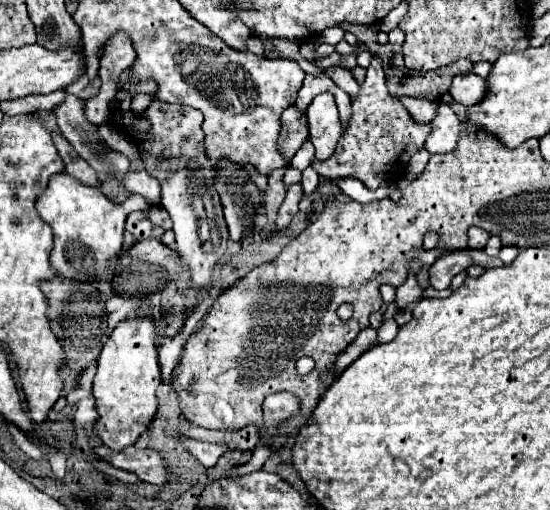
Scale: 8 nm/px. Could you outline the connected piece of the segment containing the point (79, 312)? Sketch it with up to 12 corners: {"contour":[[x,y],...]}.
{"contour":[[40,283],[70,377],[98,359],[108,335],[94,283]]}

